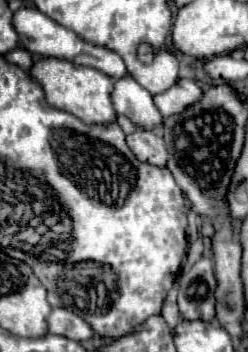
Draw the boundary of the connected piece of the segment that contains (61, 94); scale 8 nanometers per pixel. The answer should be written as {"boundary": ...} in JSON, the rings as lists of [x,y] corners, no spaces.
{"boundary":[[[43,58],[33,64],[29,74],[43,86],[45,98],[53,108],[71,112],[73,116],[81,118],[85,124],[113,124],[113,122],[117,122],[117,112],[111,102],[113,78],[105,76],[103,72],[89,68],[89,66],[77,66],[69,60]]]}

